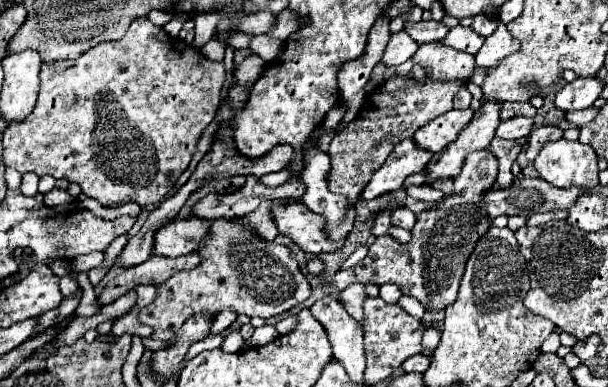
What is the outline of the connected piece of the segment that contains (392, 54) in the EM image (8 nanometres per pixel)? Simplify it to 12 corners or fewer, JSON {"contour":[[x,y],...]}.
{"contour":[[405,32],[391,34],[383,62],[403,64],[417,50]]}

